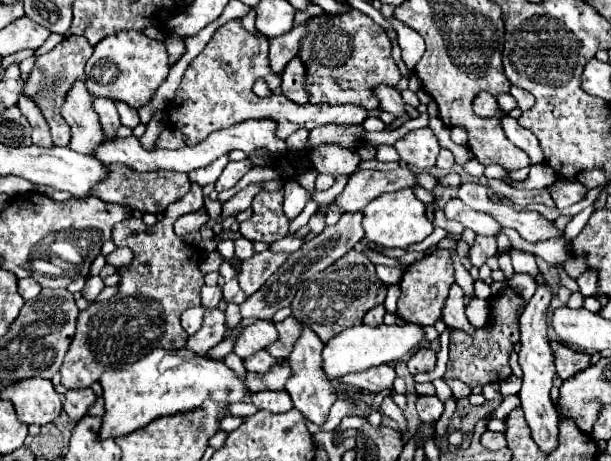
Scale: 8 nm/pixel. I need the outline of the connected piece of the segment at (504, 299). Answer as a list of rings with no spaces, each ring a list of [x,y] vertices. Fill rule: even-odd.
[[[506,287],[500,293],[490,297],[490,321],[488,329],[478,329],[472,335],[464,335],[464,331],[452,331],[450,333],[450,361],[448,369],[444,373],[444,379],[460,379],[470,387],[486,385],[486,383],[500,383],[508,377],[512,377],[512,369],[508,365],[510,353],[514,351],[514,345],[520,339],[518,331],[518,315],[522,307],[522,297]]]

